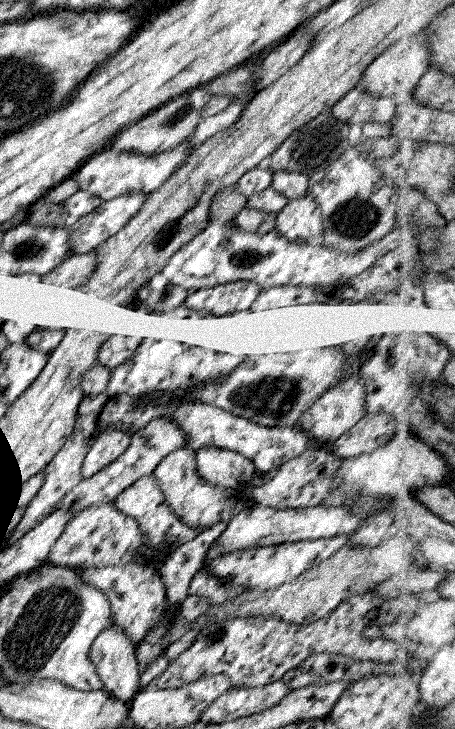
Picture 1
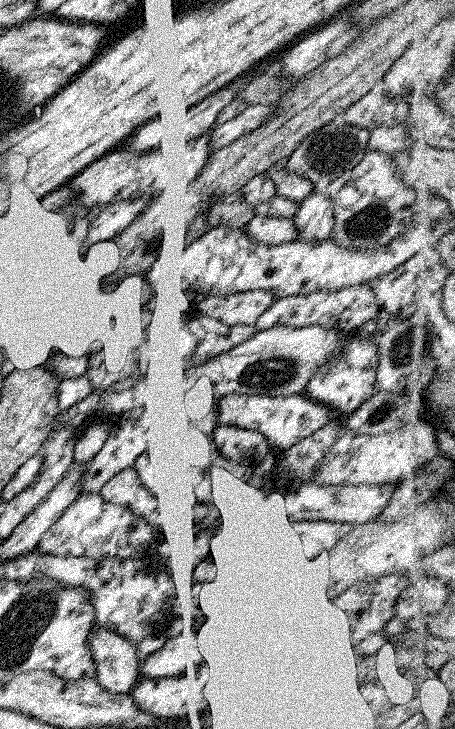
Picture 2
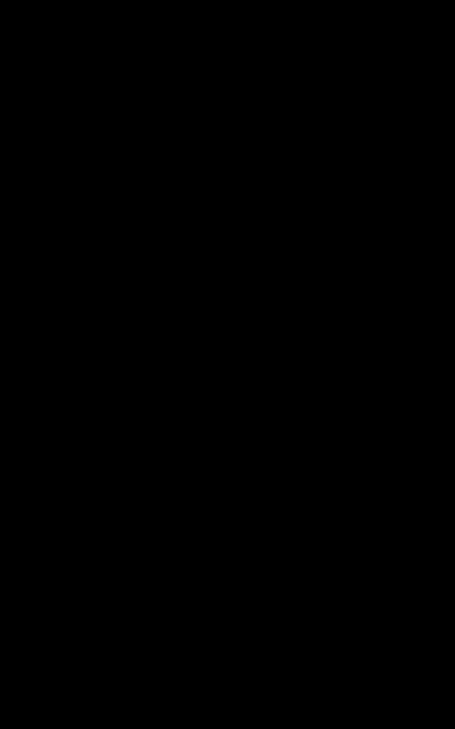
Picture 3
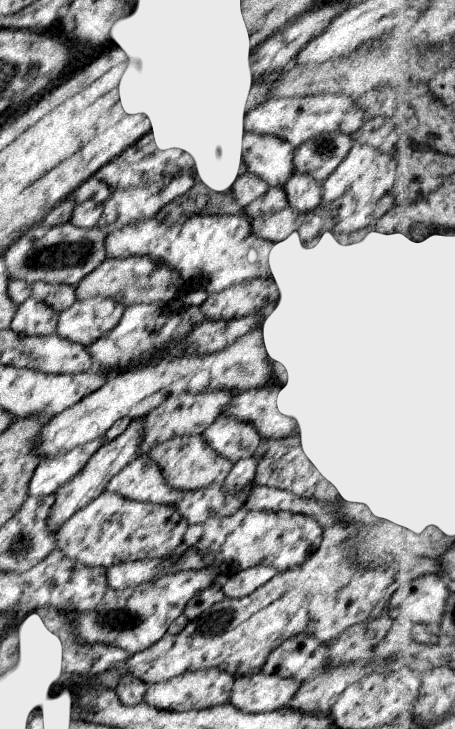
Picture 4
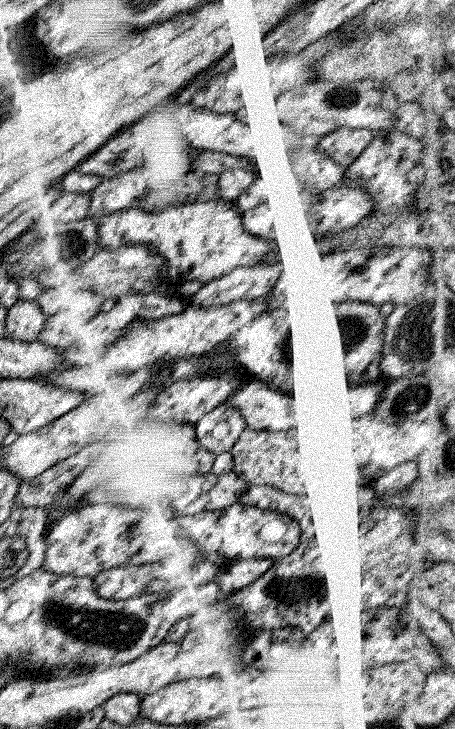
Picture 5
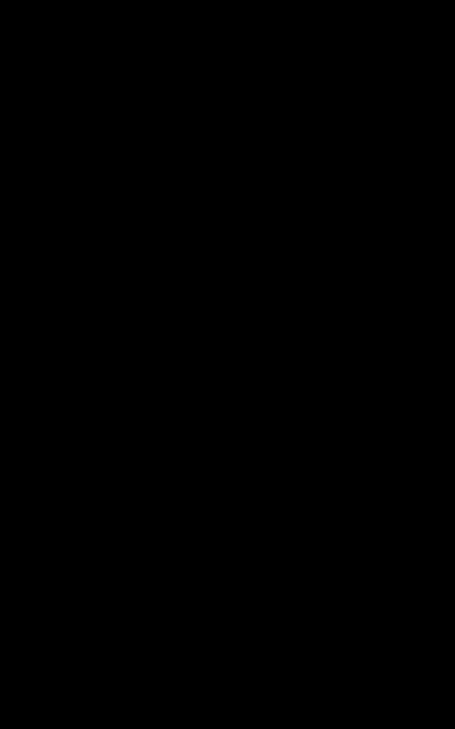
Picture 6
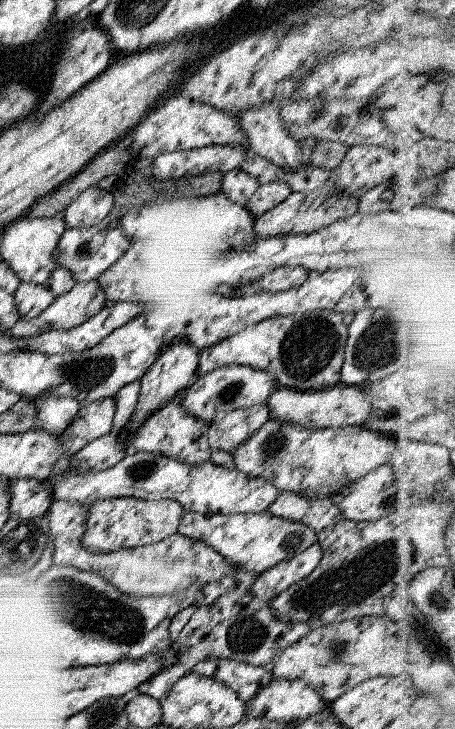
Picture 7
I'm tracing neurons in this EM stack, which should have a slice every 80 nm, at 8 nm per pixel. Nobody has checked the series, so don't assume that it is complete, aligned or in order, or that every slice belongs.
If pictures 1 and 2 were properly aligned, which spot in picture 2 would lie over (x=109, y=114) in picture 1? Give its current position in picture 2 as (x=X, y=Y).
(x=97, y=124)

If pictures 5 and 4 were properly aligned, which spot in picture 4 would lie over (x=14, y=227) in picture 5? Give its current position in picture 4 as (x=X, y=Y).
(x=26, y=217)

